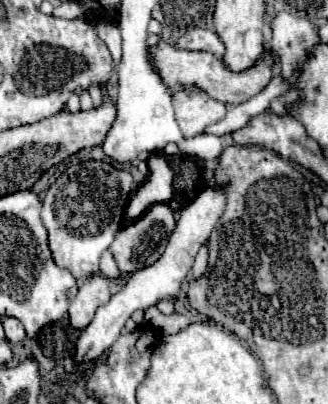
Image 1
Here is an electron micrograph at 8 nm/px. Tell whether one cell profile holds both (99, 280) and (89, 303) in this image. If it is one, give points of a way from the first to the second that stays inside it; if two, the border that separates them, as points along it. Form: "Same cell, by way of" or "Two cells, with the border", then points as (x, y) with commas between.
Same cell, by way of (93, 292)

